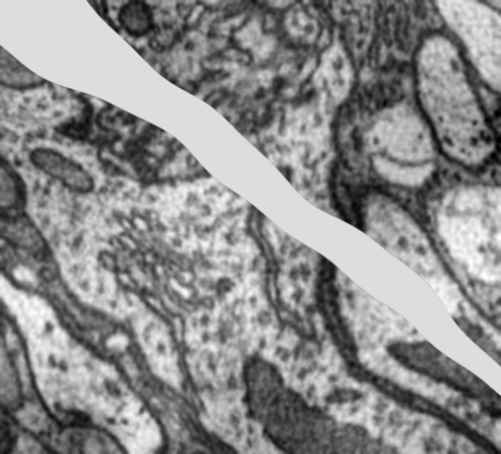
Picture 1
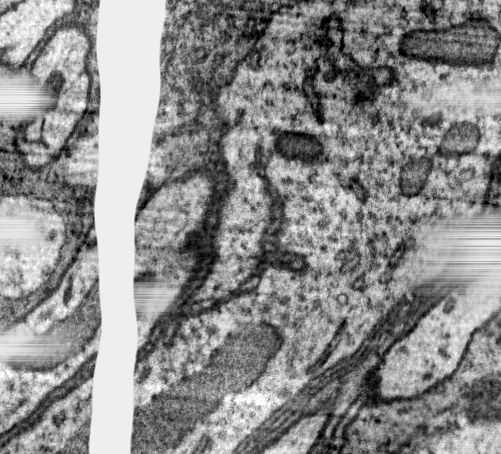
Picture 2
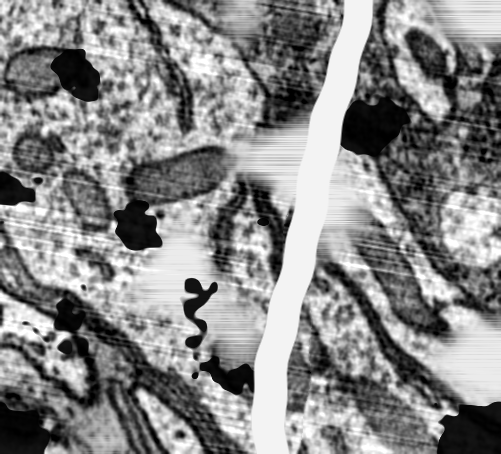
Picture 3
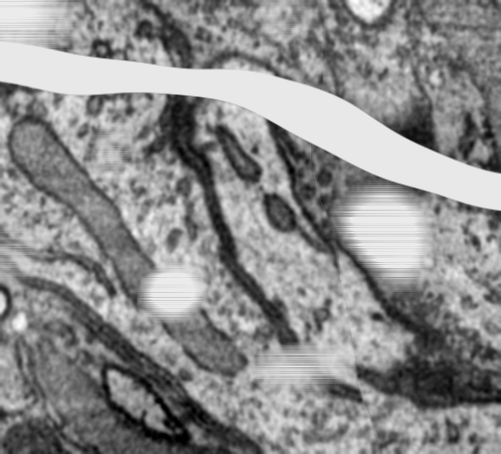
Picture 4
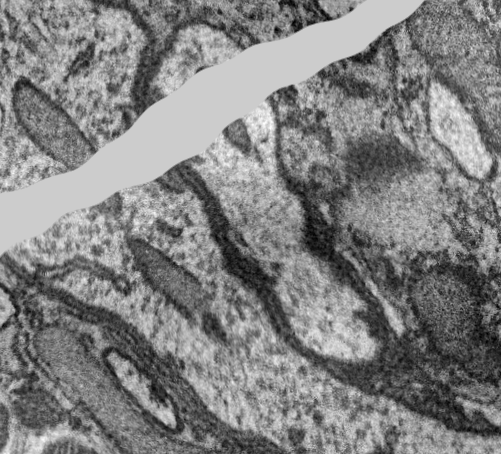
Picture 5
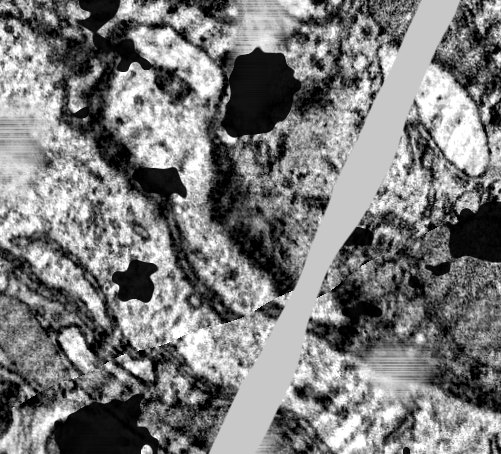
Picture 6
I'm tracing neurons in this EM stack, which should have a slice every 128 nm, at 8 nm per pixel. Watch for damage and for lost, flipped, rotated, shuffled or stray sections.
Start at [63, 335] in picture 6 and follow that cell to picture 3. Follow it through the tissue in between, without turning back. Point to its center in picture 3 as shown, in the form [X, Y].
[174, 435]

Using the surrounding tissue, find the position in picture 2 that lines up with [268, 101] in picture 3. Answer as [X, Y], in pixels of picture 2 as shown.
[246, 85]

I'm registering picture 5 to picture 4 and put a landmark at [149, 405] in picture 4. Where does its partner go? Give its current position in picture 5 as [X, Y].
[165, 405]

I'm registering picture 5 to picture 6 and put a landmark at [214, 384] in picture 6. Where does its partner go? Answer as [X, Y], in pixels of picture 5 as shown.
[229, 428]

